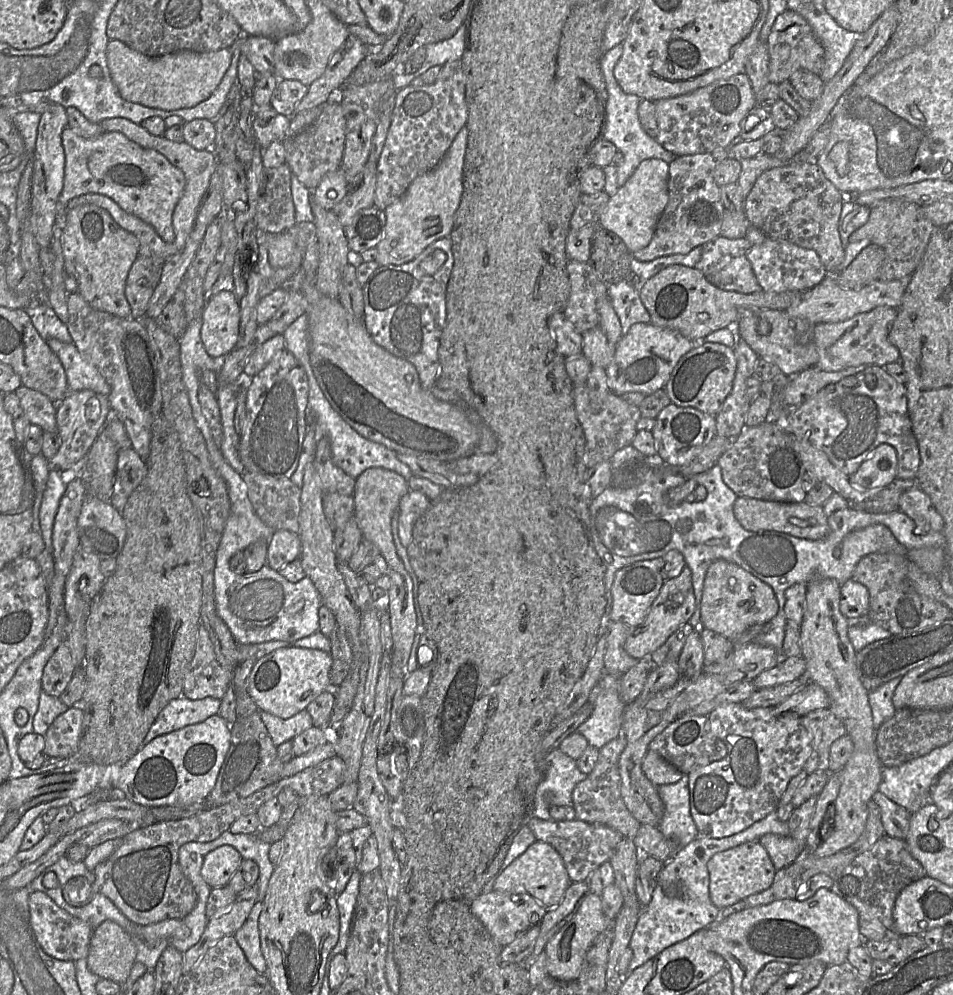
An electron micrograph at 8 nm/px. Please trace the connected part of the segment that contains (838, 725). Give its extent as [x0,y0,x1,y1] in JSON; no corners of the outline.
[803,708,847,774]

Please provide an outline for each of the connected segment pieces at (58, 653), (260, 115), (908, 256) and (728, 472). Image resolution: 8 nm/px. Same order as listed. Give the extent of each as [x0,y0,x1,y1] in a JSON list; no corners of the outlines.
[[41,639,75,697],[253,106,290,149],[849,199,936,281],[717,420,806,503]]

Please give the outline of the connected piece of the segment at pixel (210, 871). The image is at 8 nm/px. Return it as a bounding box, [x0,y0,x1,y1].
[201,846,242,888]

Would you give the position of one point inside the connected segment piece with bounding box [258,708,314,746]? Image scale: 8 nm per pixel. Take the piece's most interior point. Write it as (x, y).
(280, 729)

